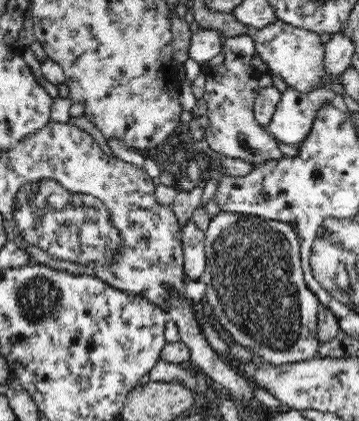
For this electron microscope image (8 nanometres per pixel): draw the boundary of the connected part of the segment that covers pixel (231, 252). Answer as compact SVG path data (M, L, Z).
M220 211L209 219L205 249L204 273L196 280L187 281L188 299L200 301L206 293L206 299L220 323L237 343L255 349L260 355L259 360L281 364L316 357L320 345L315 332L320 303L306 285L299 240L288 223Z

